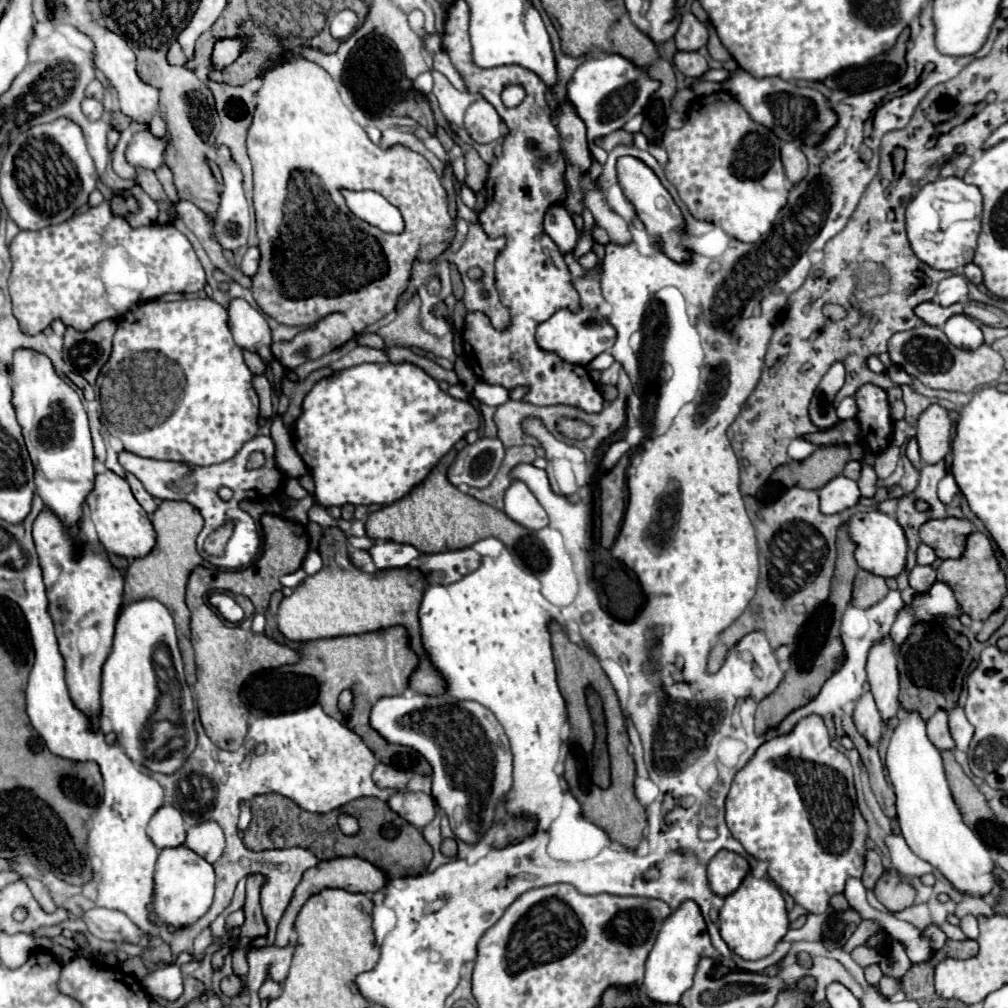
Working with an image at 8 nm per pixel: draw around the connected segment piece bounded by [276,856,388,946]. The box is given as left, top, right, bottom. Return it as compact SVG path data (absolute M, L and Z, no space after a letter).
M352 856L352 858L334 858L334 860L324 860L318 864L318 868L310 868L308 872L304 872L304 878L302 882L298 884L292 900L290 900L290 906L286 908L282 920L280 920L280 926L278 926L278 934L276 934L276 946L286 946L290 942L290 938L294 936L294 922L296 922L296 916L300 912L300 908L304 906L304 902L322 892L324 888L340 888L340 890L346 890L346 892L362 892L362 894L374 894L378 890L382 890L384 886L388 884L388 878L386 874L376 868L374 864L370 864L368 860L362 860L358 856Z

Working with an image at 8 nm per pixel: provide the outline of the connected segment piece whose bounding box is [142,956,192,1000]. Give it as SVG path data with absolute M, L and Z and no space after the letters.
M178 956L170 966L154 970L146 980L142 980L142 986L148 994L160 996L166 1000L176 1000L182 994L182 974L180 964L192 960L192 956Z

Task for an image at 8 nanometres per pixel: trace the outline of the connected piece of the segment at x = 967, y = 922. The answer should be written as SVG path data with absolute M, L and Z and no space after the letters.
M964 916L960 920L960 928L966 934L966 938L970 938L970 940L976 940L978 938L978 922L976 922L974 916Z

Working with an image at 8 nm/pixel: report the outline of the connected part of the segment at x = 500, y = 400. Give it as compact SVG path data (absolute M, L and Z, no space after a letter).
M476 382L474 386L474 398L482 404L488 404L488 406L500 406L508 400L508 390L502 388L502 386L492 386L492 384L486 384L486 382Z

